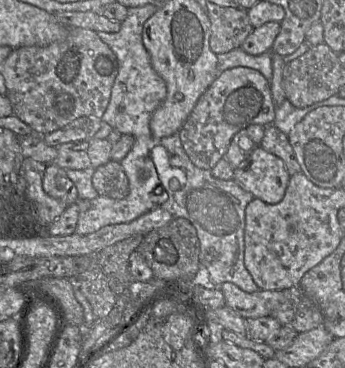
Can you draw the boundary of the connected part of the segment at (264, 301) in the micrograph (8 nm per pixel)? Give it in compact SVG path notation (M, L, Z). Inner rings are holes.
M231 282L221 284L220 289L223 293L226 306L244 319L270 316L278 308L278 302L282 303L282 290L258 290L253 293L247 293Z

